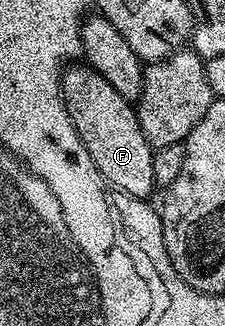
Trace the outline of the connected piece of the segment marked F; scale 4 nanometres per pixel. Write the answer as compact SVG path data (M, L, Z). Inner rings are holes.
M87 63L69 64L61 72L60 93L64 96L64 110L70 115L84 152L94 159L100 176L113 190L130 197L151 198L156 185L152 166L154 150L146 135L142 135L133 102L118 95L118 91L114 91L114 87Z

